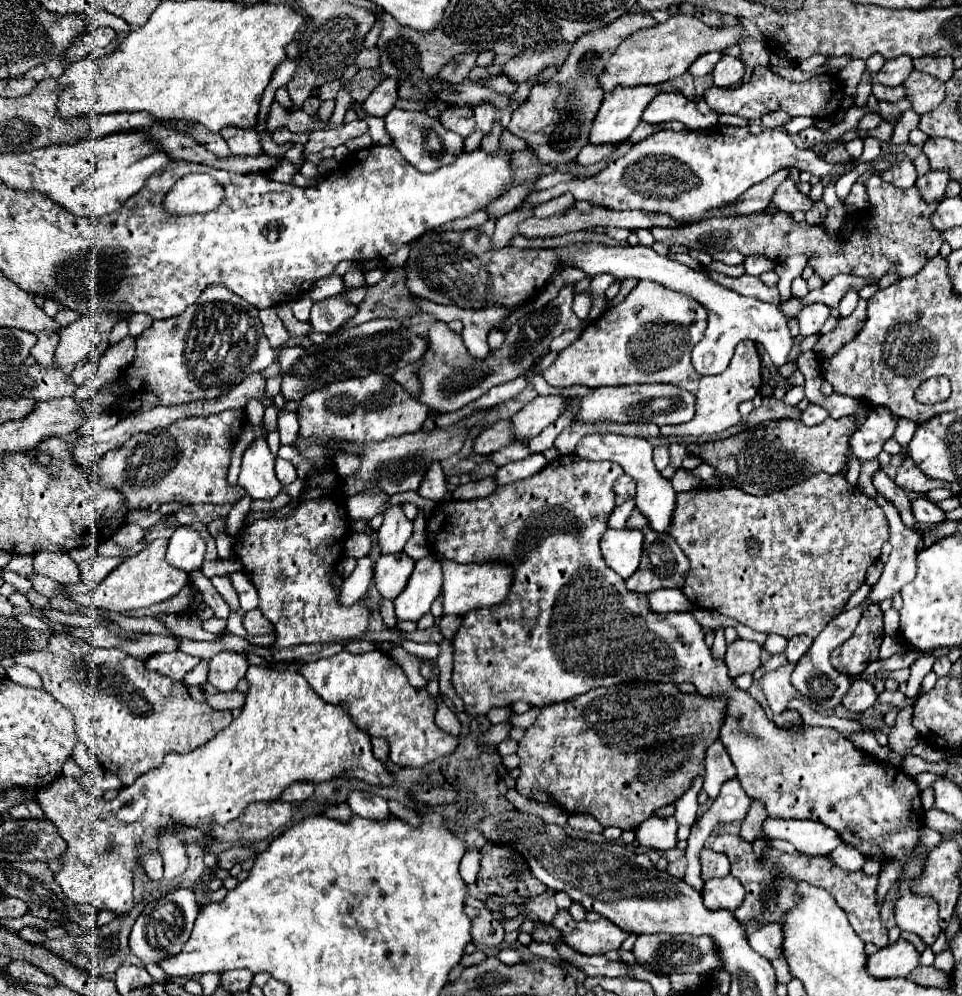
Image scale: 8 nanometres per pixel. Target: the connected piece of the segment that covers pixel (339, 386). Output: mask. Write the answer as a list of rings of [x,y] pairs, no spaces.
[[[369,374],[365,378],[335,382],[333,386],[309,392],[301,400],[297,414],[301,414],[301,438],[293,446],[297,446],[307,458],[317,462],[321,456],[325,454],[335,456],[337,452],[321,448],[317,444],[305,444],[315,436],[349,440],[349,442],[377,442],[389,436],[421,430],[425,418],[429,416],[429,408],[421,404],[417,398],[405,394],[405,390],[401,390],[401,384],[397,384],[391,376]]]

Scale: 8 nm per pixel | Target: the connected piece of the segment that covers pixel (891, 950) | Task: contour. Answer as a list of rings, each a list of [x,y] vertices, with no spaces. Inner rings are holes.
[[[903,938],[895,944],[881,948],[867,958],[867,972],[873,978],[897,978],[907,976],[919,964],[919,954],[915,946]]]

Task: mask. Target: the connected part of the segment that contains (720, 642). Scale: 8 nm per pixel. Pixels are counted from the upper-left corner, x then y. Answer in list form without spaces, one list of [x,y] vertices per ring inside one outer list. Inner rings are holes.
[[[723,626],[715,630],[715,644],[713,644],[713,648],[711,648],[717,658],[723,658],[725,650],[727,650],[727,644],[725,644],[725,638],[723,638],[723,630],[725,630]]]

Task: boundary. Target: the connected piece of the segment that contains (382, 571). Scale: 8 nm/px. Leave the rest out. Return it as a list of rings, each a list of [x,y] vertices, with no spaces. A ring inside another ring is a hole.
[[[403,552],[381,556],[373,572],[373,580],[375,580],[379,594],[391,600],[397,598],[403,592],[403,588],[407,586],[407,580],[413,568],[415,568],[415,562],[409,556],[405,556]]]

